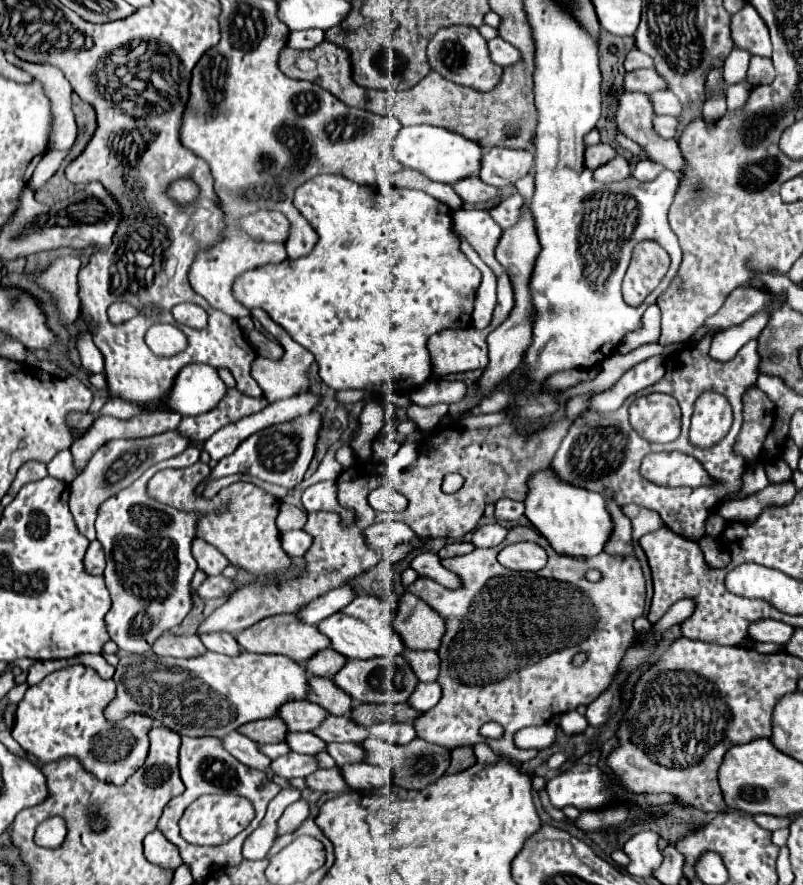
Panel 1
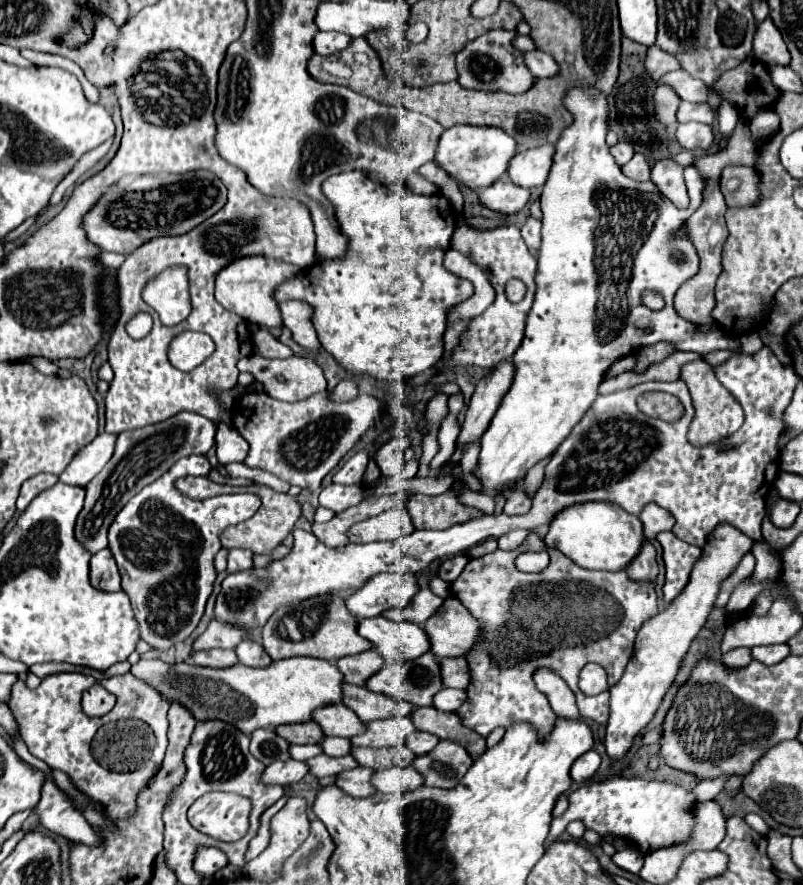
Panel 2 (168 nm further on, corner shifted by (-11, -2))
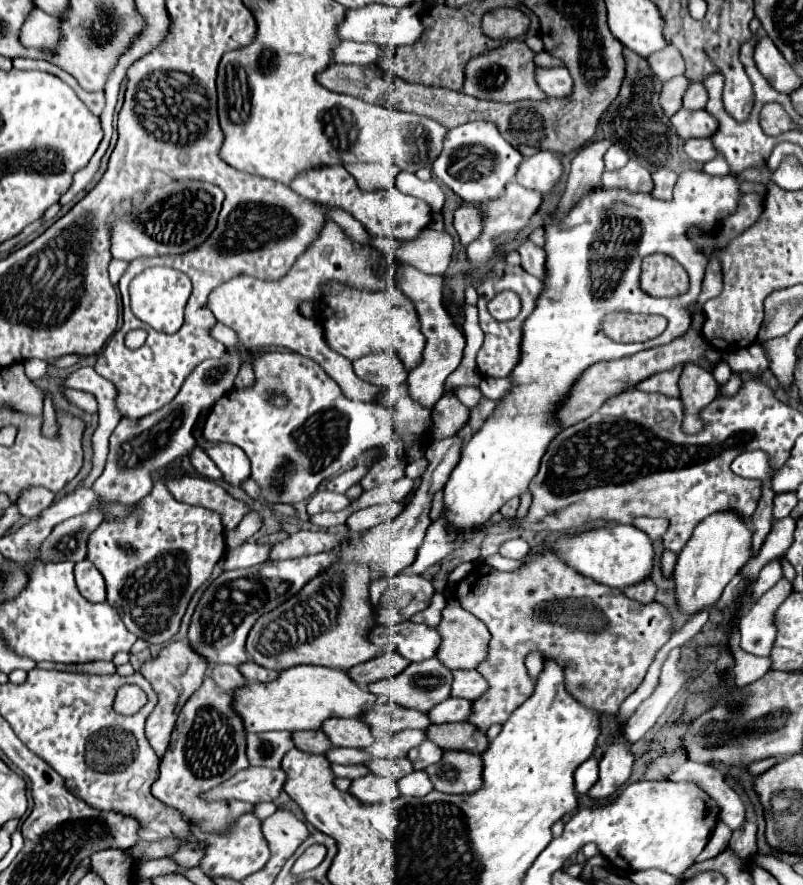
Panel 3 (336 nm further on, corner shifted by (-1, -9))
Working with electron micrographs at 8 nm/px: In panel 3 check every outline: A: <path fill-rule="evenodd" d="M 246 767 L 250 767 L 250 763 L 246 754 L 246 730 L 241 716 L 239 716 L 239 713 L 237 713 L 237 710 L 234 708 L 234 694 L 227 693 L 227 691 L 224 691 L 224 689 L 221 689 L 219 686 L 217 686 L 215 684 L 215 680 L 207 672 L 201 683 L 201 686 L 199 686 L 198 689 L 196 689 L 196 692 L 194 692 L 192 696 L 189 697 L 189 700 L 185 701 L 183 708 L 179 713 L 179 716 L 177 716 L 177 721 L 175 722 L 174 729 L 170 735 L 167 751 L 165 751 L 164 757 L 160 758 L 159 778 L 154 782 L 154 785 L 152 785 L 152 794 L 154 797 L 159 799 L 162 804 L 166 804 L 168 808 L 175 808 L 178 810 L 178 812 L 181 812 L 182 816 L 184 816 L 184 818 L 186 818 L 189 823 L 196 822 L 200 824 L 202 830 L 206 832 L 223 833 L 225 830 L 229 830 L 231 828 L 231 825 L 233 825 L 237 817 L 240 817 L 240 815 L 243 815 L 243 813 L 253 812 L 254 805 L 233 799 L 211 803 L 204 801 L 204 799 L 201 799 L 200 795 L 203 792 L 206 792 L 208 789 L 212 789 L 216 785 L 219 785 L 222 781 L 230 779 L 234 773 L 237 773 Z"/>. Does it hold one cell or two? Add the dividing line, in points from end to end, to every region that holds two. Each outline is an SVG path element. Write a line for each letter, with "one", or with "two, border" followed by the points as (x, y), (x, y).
A: one

